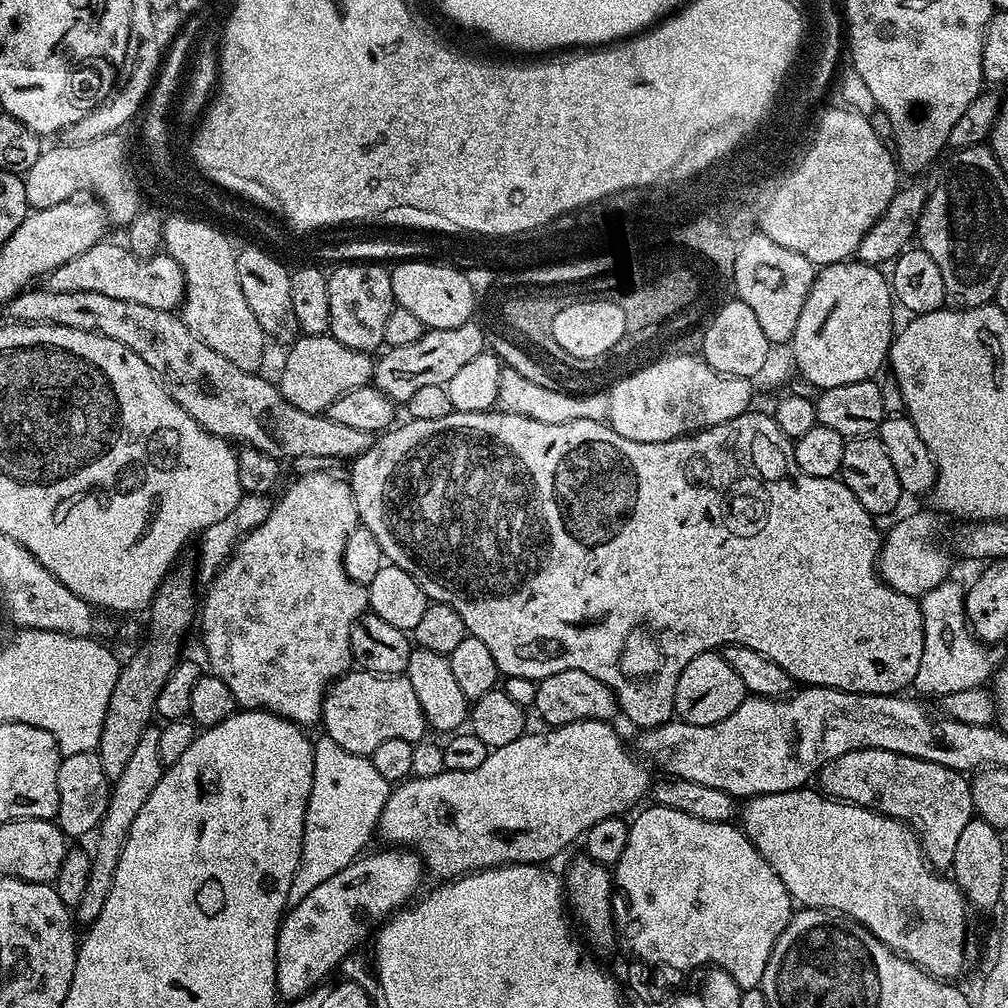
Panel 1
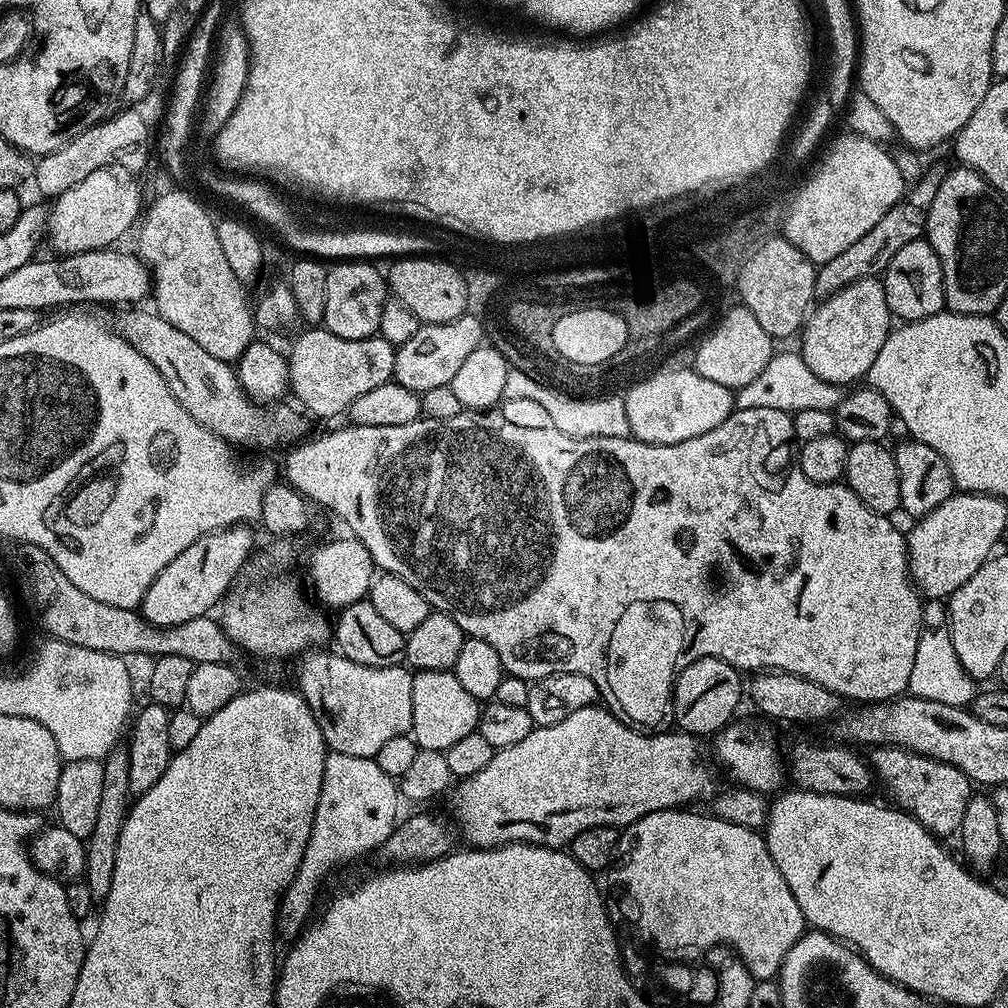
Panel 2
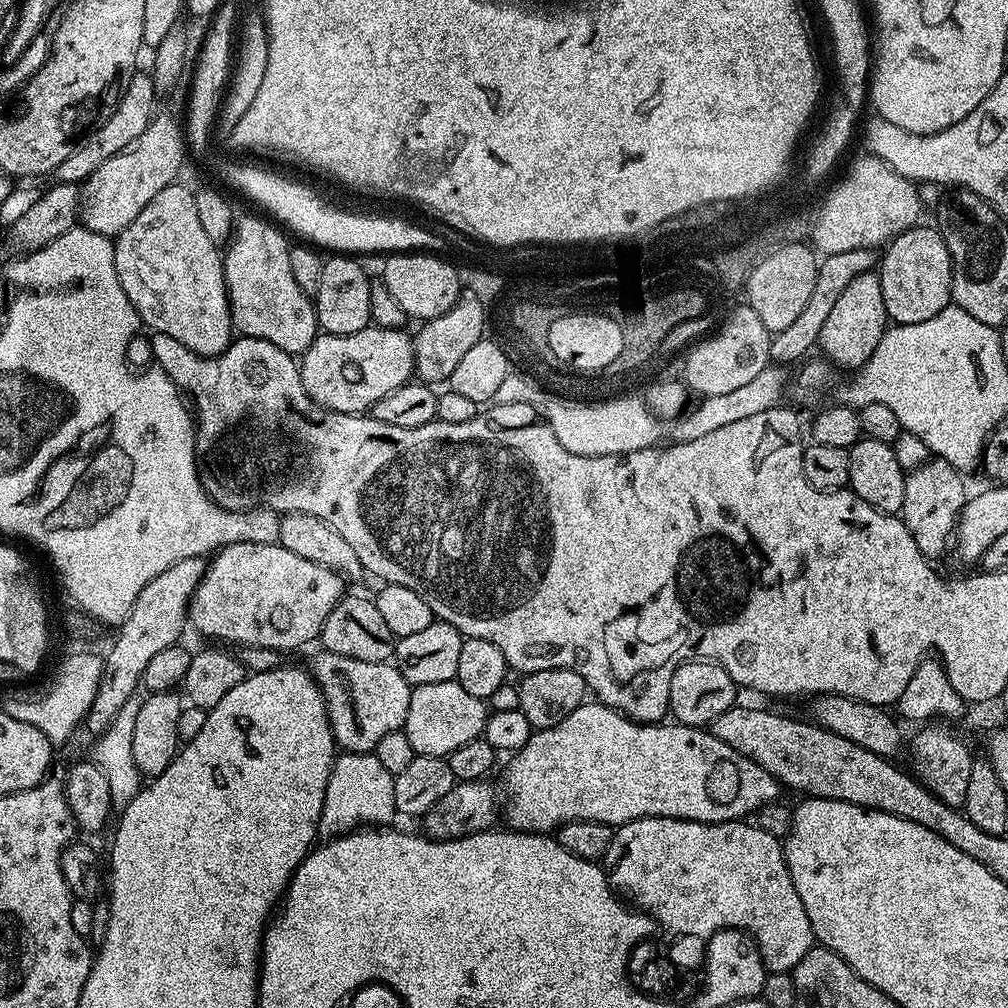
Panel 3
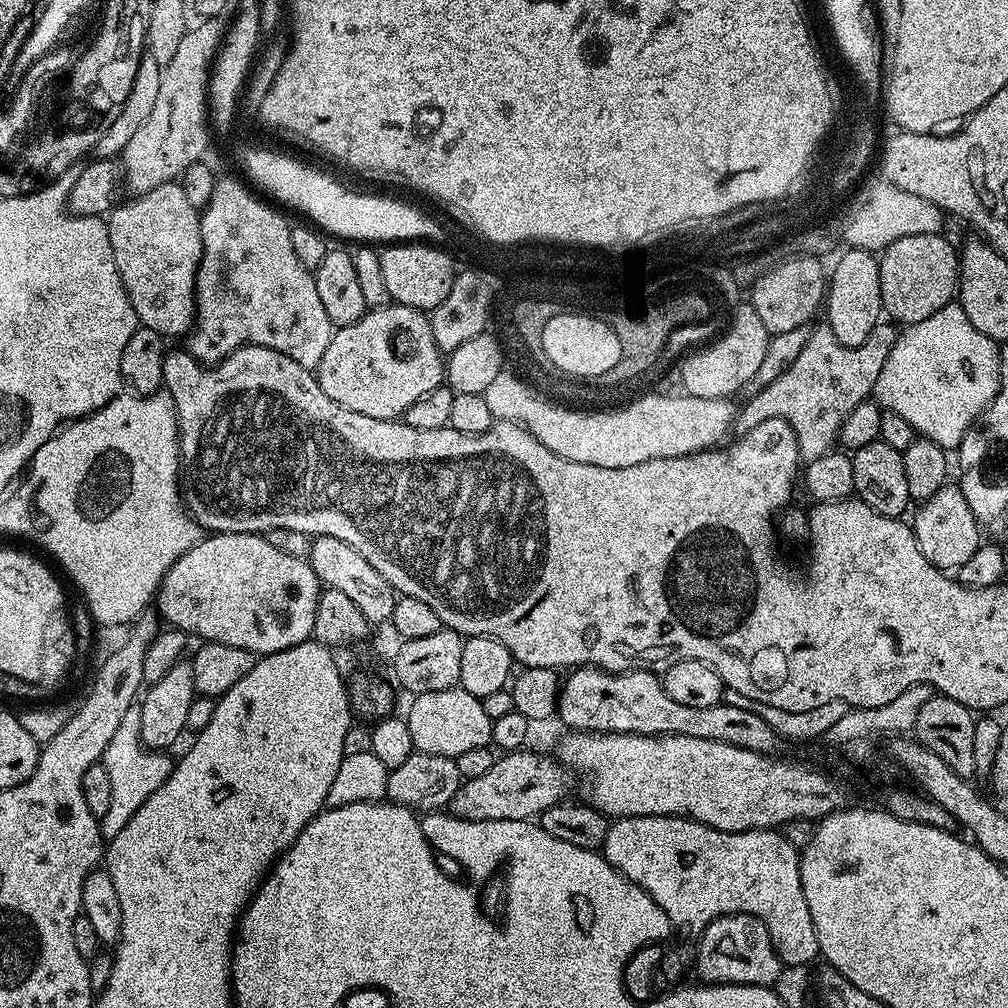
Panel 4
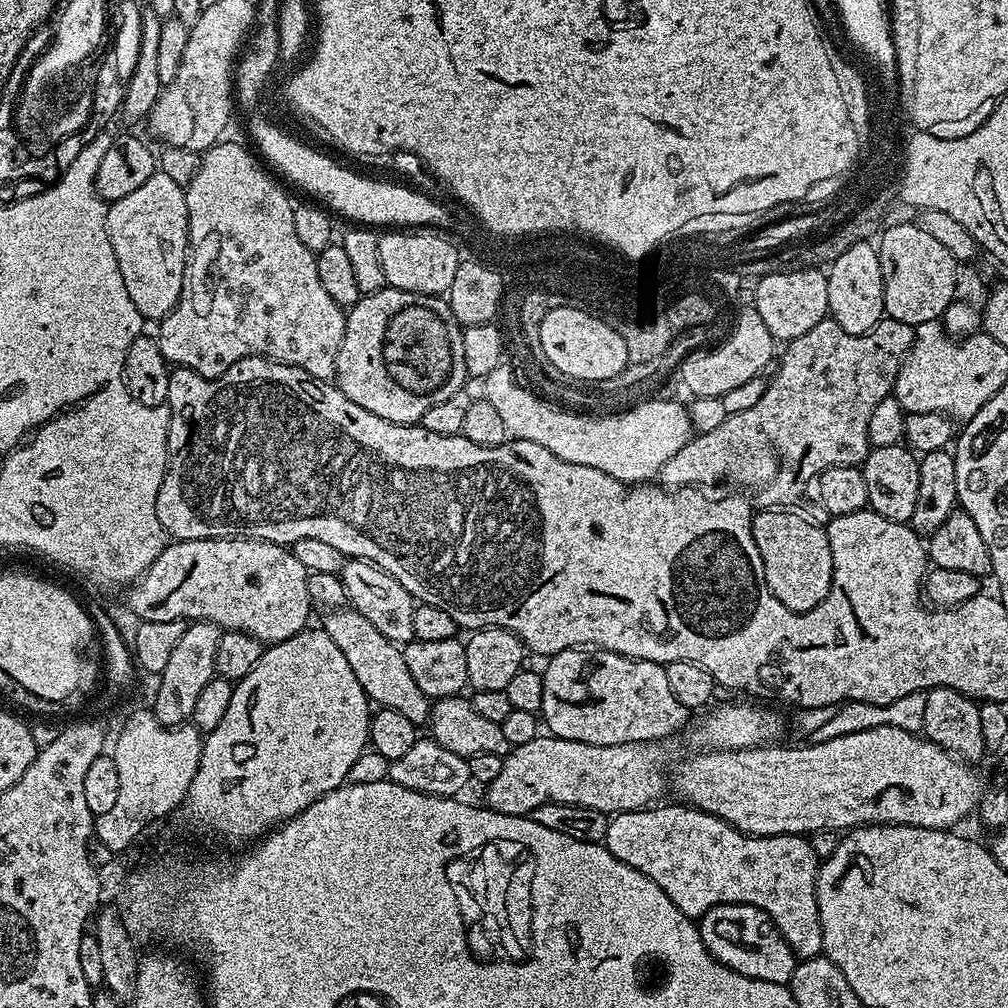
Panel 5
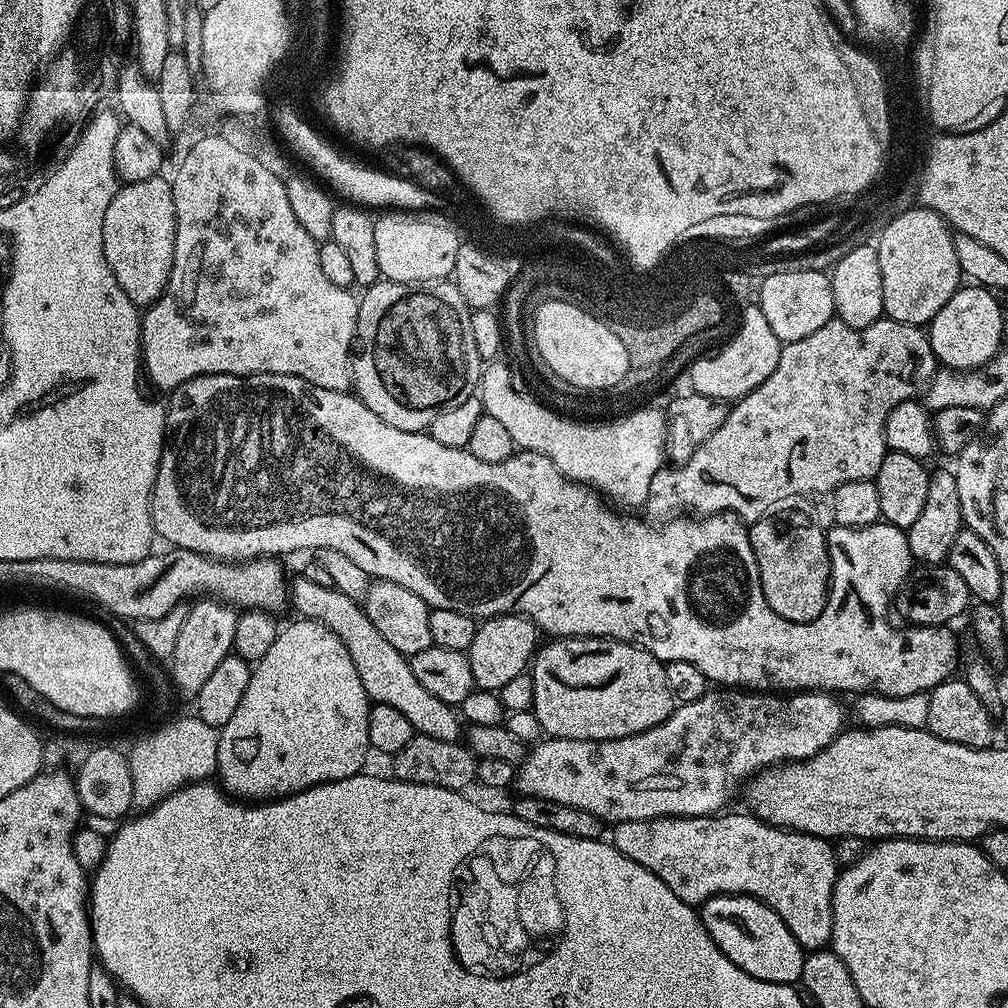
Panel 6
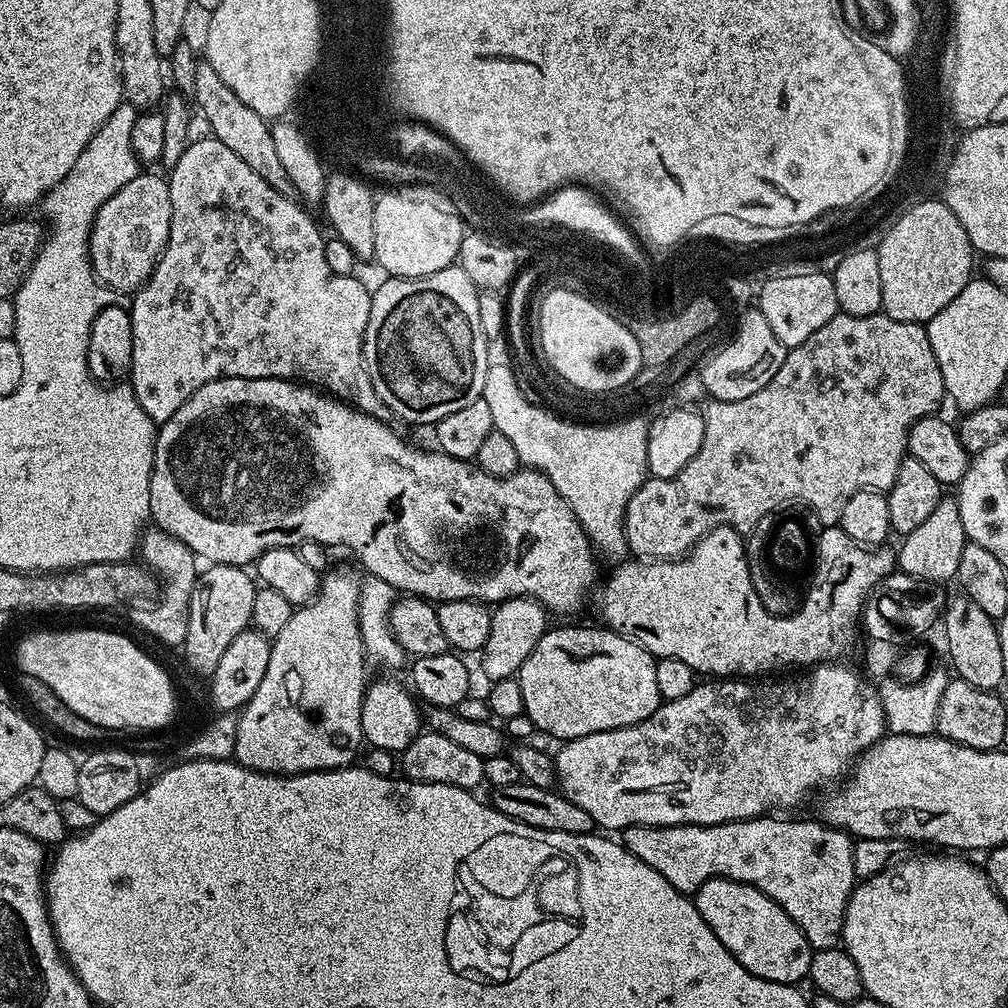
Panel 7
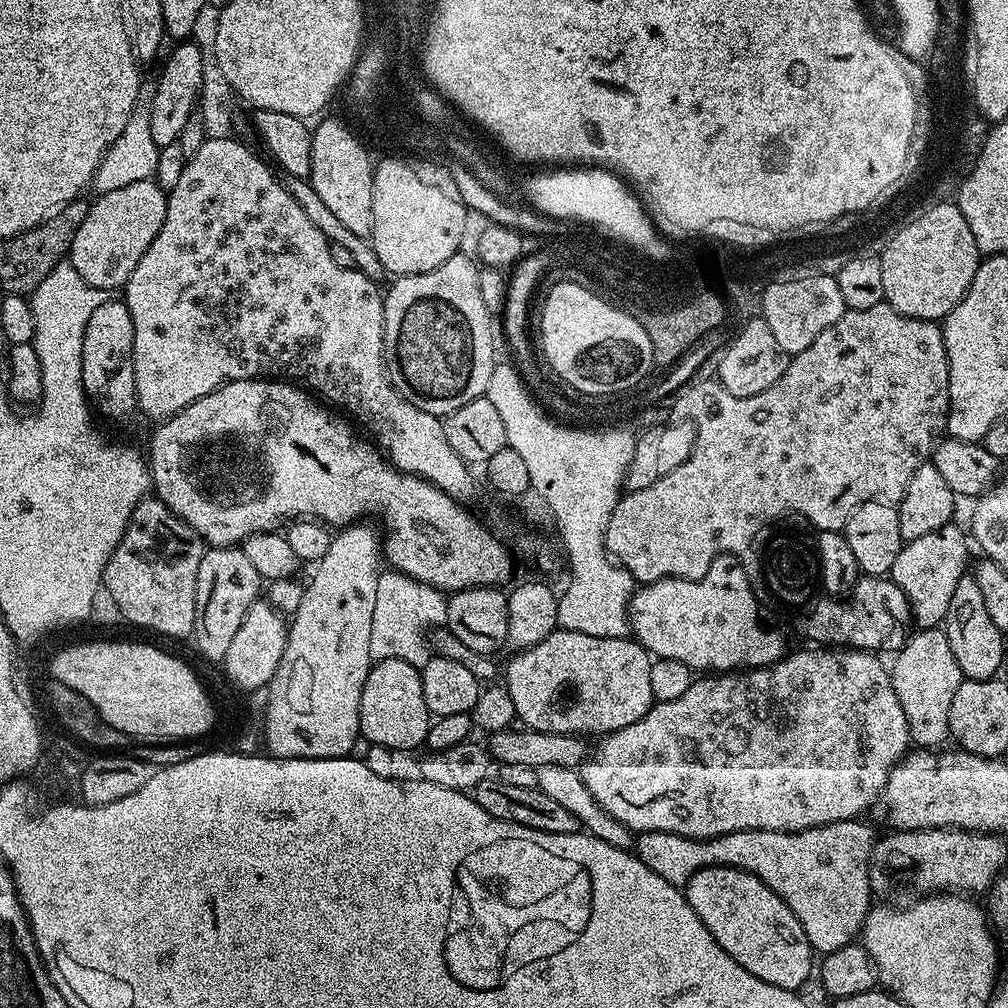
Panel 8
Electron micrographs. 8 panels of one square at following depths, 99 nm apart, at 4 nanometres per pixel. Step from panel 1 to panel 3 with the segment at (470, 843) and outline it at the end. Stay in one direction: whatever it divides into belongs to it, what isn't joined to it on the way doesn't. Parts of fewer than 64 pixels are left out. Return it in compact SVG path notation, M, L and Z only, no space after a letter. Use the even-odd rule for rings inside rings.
M585 702L566 718L562 718L552 728L541 728L533 731L532 737L522 746L520 751L511 757L508 764L508 773L504 776L504 788L508 791L508 801L503 801L502 812L508 815L509 829L518 832L539 832L541 834L555 833L557 828L569 824L575 820L589 820L590 822L602 822L619 826L629 824L631 820L641 820L644 816L665 816L666 818L678 818L679 820L697 820L703 824L724 824L727 820L743 821L751 817L759 808L781 799L782 786L756 760L741 756L738 750L726 746L711 731L701 731L700 728L691 728L688 724L675 722L657 722L655 724L641 724L628 719L623 712L616 711L606 704L599 702Z

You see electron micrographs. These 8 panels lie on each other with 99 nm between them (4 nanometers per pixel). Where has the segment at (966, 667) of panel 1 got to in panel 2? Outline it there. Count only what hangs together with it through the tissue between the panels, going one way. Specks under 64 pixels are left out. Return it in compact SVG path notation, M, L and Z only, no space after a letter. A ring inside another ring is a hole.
M928 602L923 605L922 627L918 638L918 650L914 654L914 670L910 670L908 692L930 702L946 702L946 706L955 708L971 705L977 696L977 685L971 674L961 666L958 654L954 650L952 630L943 603Z

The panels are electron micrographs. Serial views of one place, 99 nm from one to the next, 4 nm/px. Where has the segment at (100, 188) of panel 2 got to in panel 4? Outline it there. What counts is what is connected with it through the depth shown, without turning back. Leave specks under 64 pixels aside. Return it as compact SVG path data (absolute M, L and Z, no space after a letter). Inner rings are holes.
M204 18L196 23L189 27L188 33L182 38L174 58L163 65L162 83L154 102L154 110L150 110L146 122L138 126L134 138L130 138L122 153L122 180L132 194L149 192L163 184L171 184L182 177L190 165L199 164L205 159L204 151L208 148L208 132L210 133L208 74L212 70L212 61L216 59L216 51L220 48L220 41L224 38L226 24L220 18Z

